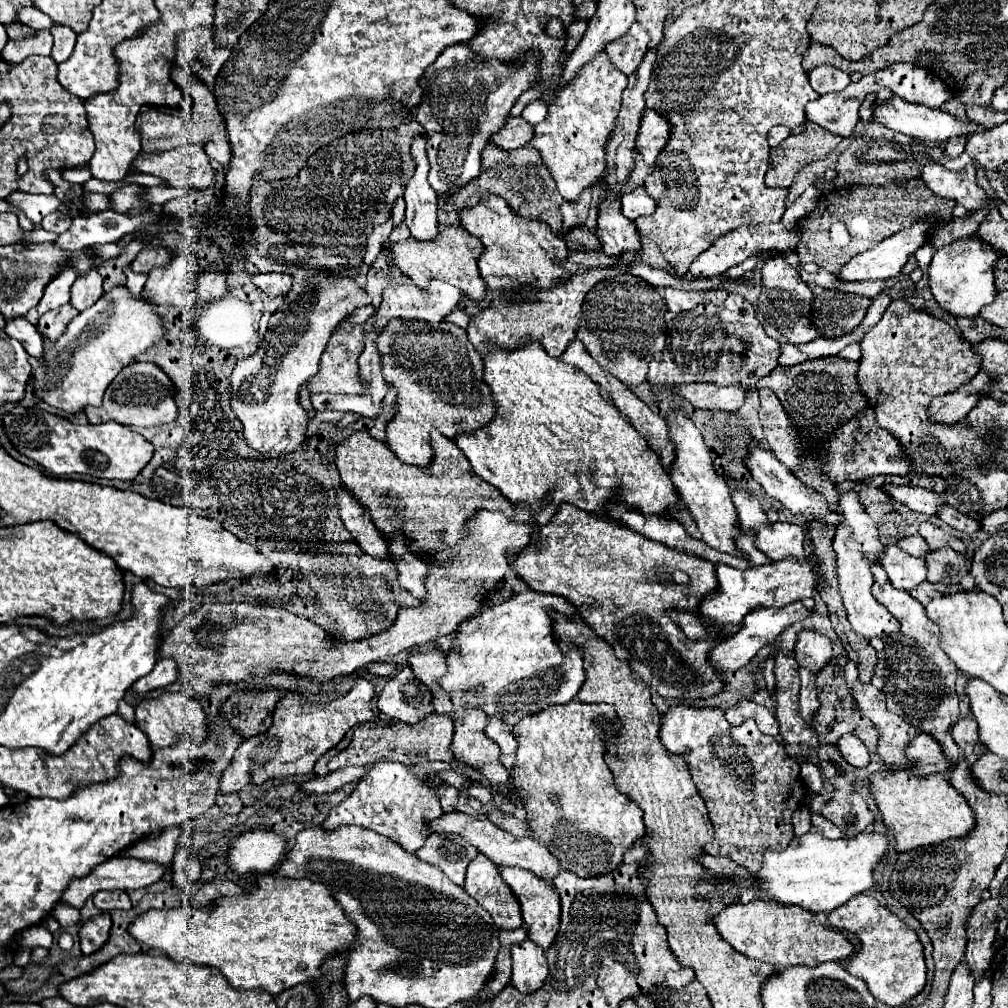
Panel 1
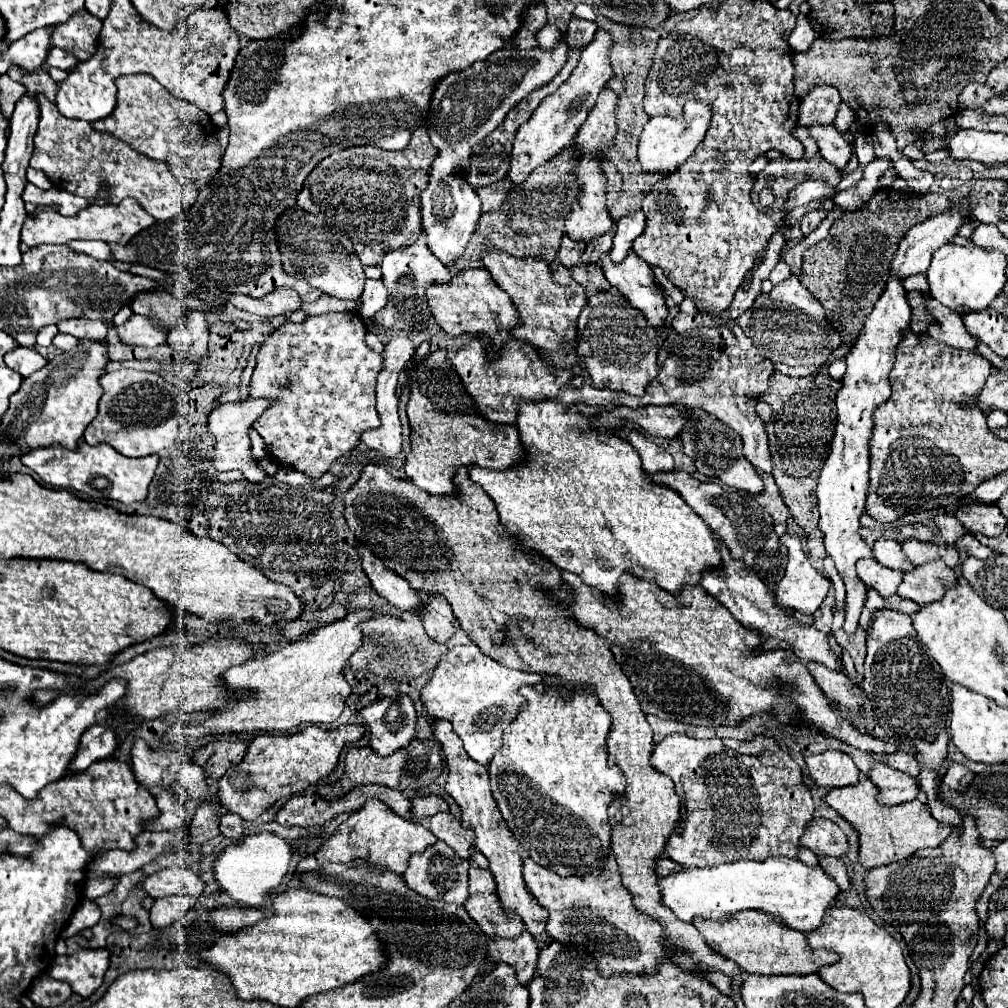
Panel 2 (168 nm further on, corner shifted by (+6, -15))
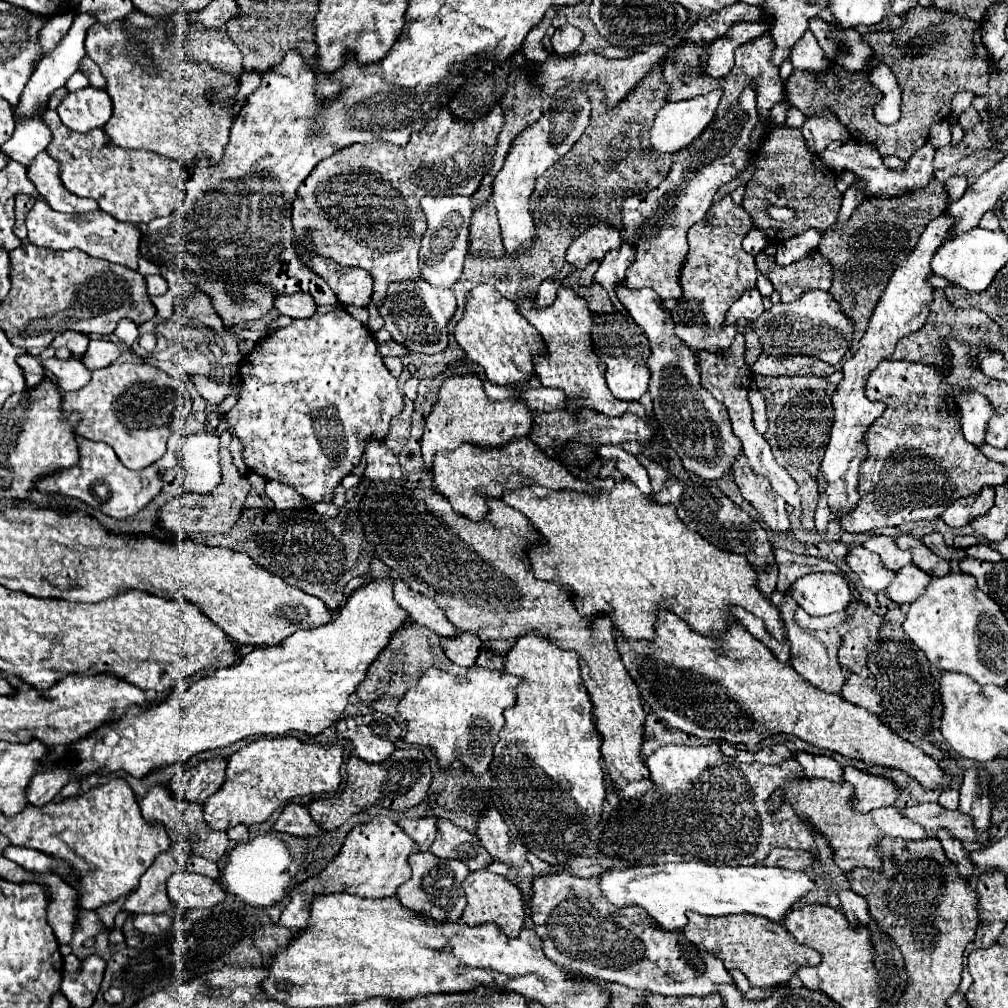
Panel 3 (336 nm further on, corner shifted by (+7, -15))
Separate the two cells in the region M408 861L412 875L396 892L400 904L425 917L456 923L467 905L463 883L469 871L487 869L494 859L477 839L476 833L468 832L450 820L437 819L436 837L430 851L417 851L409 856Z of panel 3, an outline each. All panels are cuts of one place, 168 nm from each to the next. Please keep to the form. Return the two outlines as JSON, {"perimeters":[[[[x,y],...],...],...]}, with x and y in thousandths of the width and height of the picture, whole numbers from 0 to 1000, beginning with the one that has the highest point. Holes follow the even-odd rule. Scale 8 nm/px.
{"perimeters":[[[[434,813],[433,830],[427,845],[438,852],[457,854],[466,865],[483,862],[490,854],[472,826],[464,825],[443,813]]],[[[427,844],[408,847],[406,857],[409,868],[405,875],[397,879],[393,891],[400,900],[412,903],[422,910],[452,916],[462,901],[462,887],[459,876],[465,868],[465,861],[455,853],[442,853],[436,851]]]]}

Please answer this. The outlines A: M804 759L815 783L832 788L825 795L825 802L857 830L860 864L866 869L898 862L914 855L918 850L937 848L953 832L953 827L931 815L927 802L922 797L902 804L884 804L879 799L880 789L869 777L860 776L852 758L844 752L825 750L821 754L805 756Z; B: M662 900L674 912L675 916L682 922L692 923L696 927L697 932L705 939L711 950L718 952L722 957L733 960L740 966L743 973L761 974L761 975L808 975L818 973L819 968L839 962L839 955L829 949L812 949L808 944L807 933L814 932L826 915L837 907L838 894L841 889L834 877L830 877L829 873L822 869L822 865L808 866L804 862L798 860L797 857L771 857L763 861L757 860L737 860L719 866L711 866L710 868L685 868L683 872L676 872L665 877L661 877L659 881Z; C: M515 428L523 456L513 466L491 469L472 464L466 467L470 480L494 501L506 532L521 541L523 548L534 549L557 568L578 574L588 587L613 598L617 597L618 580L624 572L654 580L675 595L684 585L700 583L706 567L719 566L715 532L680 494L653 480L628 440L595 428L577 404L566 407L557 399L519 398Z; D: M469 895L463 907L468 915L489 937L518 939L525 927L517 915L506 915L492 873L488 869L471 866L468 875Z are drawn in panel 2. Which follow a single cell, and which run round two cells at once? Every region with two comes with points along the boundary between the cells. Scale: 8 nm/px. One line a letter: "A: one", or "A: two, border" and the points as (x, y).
A: two, border (860, 776), (857, 782), (852, 785), (832, 788)
B: two, border (690, 922), (697, 917), (728, 919), (738, 911), (760, 909), (806, 933)
C: one
D: one

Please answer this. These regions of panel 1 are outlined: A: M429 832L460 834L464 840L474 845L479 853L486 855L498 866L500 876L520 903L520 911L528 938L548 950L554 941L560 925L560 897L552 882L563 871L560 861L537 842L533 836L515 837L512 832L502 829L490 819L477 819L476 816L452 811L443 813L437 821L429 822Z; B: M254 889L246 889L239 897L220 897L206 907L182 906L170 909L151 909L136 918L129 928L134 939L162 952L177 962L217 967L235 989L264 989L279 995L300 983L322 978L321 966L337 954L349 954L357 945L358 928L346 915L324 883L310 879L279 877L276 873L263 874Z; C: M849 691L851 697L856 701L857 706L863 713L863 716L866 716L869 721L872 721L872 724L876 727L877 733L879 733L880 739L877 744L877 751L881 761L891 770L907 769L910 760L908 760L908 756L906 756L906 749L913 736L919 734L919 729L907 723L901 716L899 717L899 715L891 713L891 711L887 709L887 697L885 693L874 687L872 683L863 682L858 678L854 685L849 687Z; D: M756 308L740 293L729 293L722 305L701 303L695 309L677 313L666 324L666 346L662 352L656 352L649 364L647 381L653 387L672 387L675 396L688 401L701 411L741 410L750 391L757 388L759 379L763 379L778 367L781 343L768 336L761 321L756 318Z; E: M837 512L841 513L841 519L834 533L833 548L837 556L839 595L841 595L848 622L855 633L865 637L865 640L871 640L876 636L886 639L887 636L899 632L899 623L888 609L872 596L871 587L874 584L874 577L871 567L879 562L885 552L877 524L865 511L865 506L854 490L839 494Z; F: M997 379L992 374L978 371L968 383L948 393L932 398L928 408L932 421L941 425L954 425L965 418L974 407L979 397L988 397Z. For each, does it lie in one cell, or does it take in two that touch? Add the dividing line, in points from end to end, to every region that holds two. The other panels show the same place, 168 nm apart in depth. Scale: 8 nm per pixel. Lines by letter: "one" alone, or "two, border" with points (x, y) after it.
A: two, border (498, 866), (521, 866), (551, 883)
B: one
C: one
D: two, border (672, 387), (691, 382), (708, 382), (720, 386), (739, 384), (747, 397)
E: one
F: one

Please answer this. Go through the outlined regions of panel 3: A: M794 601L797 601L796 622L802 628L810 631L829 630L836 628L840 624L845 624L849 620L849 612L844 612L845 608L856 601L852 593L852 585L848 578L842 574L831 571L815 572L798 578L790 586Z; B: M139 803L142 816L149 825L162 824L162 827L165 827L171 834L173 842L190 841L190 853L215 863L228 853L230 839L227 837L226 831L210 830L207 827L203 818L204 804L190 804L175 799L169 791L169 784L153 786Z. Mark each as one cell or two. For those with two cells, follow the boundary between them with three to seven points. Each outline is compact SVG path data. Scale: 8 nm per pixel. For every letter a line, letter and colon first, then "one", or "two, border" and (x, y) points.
A: two, border (798, 607), (811, 615), (824, 615), (842, 611)
B: one

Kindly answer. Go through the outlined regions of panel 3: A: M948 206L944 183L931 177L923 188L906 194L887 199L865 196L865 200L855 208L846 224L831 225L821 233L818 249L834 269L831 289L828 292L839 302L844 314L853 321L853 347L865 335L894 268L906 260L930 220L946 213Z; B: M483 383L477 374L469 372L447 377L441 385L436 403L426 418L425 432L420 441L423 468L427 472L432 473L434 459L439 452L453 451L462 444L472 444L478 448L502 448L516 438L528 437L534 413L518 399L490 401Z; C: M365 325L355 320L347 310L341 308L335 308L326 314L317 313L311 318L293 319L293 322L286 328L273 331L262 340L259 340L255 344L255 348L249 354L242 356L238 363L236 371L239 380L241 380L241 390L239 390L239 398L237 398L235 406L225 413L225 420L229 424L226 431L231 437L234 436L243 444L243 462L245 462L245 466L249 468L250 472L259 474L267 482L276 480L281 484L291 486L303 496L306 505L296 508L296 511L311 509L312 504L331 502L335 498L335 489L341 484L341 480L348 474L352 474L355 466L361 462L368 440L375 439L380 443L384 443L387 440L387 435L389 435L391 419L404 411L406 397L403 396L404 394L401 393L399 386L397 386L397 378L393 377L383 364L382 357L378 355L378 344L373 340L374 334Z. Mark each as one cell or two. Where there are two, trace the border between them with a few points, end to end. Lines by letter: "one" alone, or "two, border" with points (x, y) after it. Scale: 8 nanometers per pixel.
A: one
B: one
C: one

